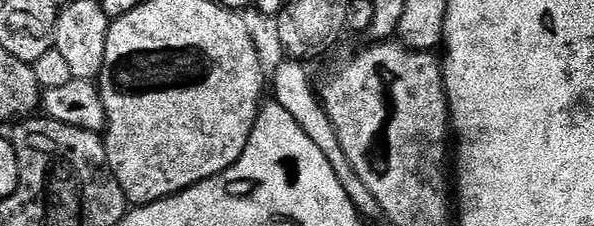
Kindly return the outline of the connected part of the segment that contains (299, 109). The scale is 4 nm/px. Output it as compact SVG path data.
M297 61L286 62L278 67L274 75L272 72L272 96L279 103L279 107L284 107L295 119L295 123L299 123L299 127L303 127L303 131L307 131L311 143L315 143L315 147L319 147L319 151L323 151L323 155L327 155L327 163L331 163L335 175L339 175L339 183L343 183L343 191L347 191L351 203L358 207L375 206L375 195L371 195L371 191L367 191L367 187L363 187L363 179L359 179L359 175L355 175L351 163L347 163L347 155L343 155L343 147L339 147L339 139L335 135L329 116L326 115L320 100L315 96L314 90L313 93L309 90L309 75L304 70L305 67Z

